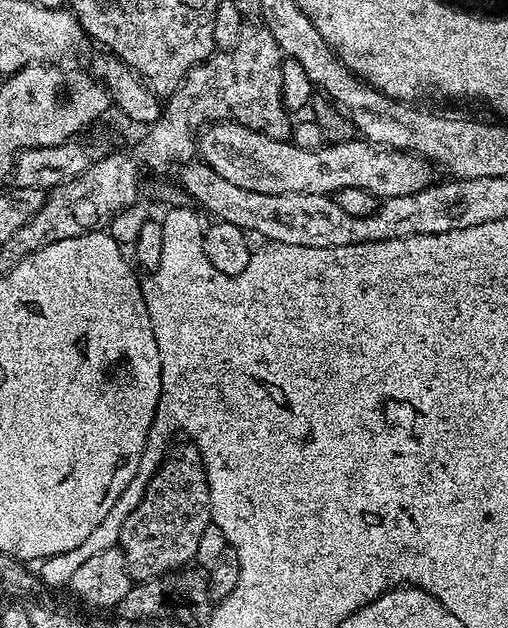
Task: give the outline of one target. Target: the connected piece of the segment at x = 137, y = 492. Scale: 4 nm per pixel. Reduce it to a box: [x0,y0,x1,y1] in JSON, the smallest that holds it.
[38,431,177,588]

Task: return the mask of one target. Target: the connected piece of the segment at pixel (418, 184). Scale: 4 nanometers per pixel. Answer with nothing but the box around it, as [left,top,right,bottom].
[230,124,431,200]

